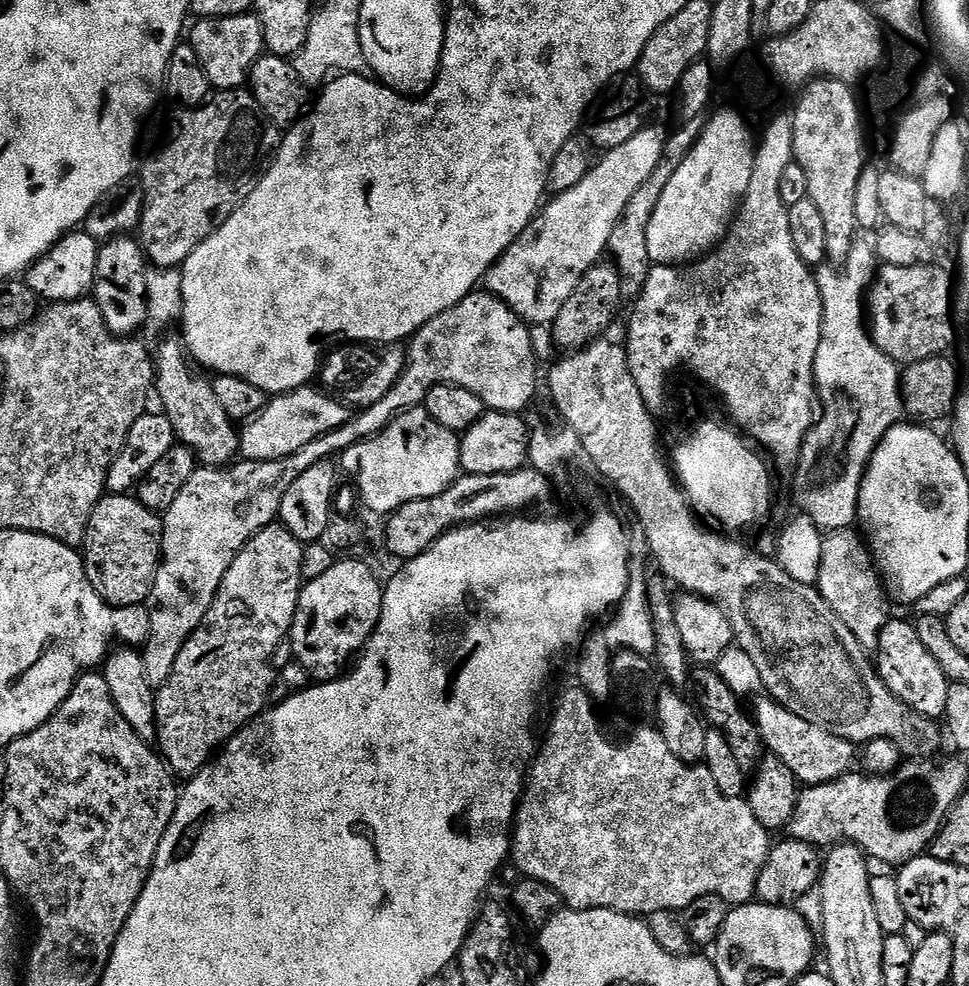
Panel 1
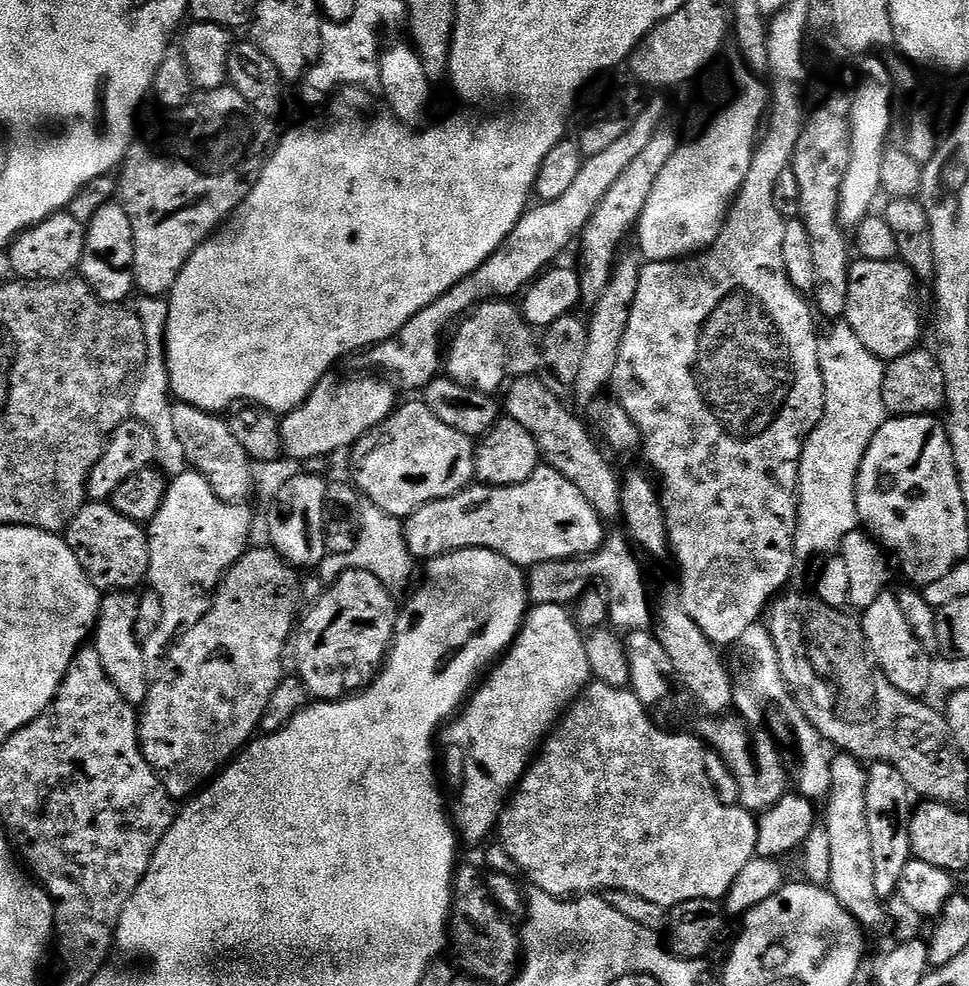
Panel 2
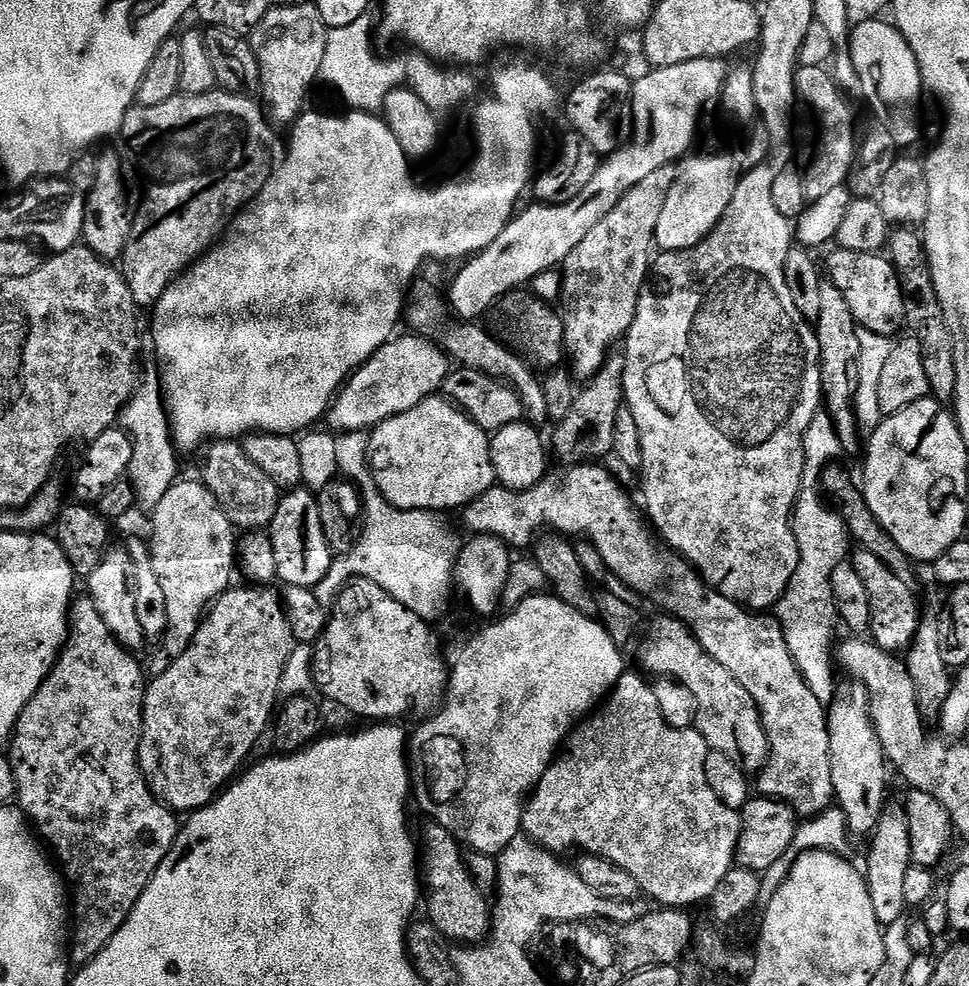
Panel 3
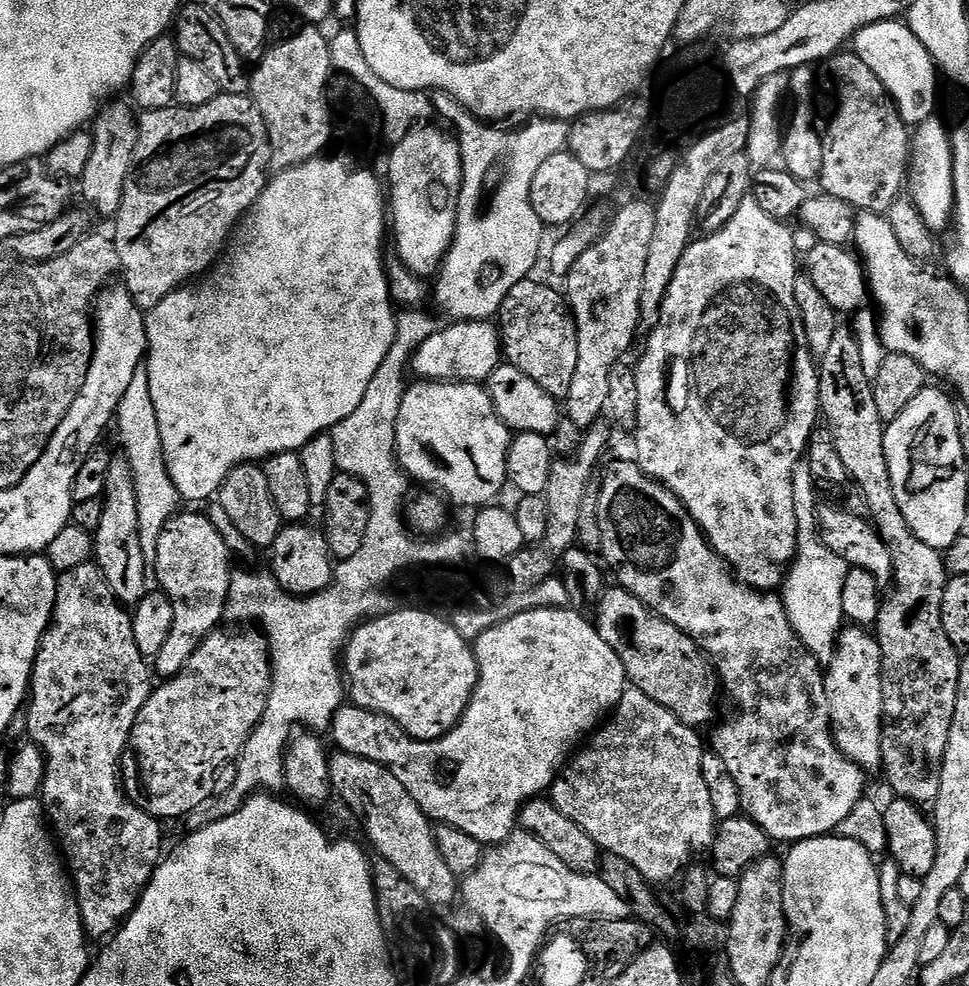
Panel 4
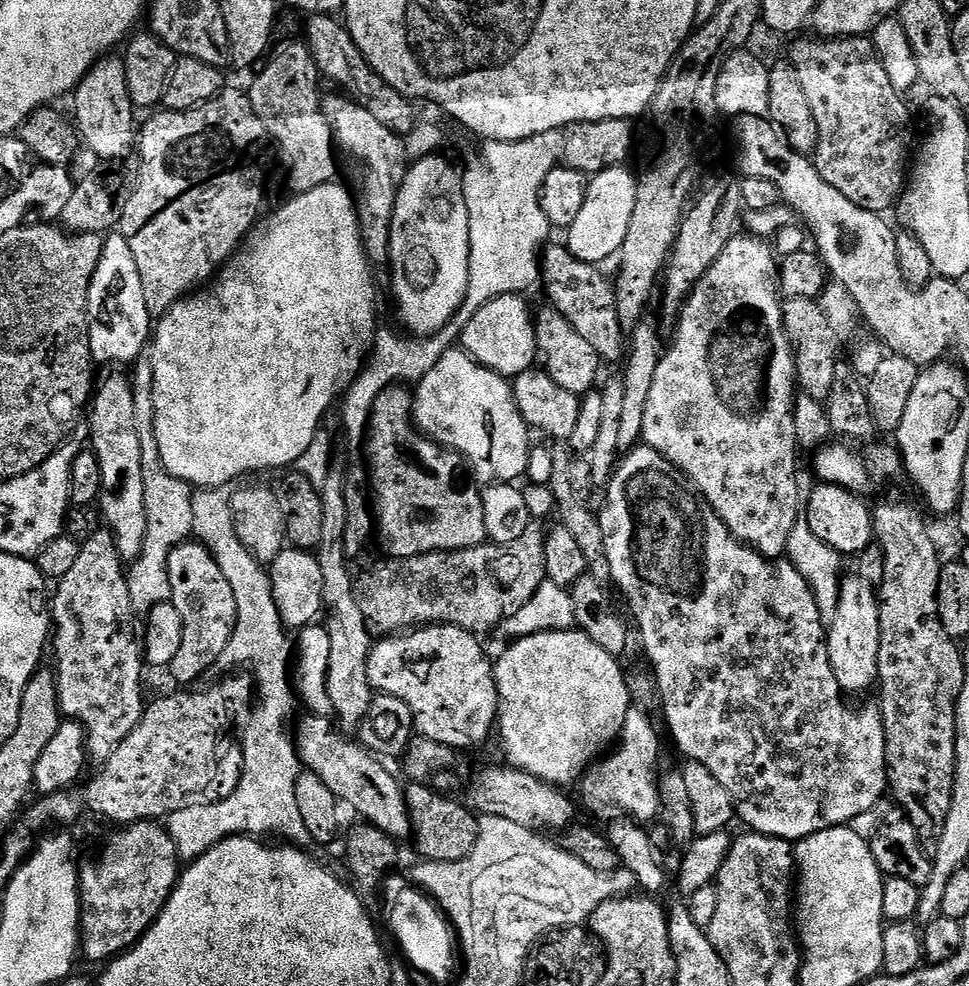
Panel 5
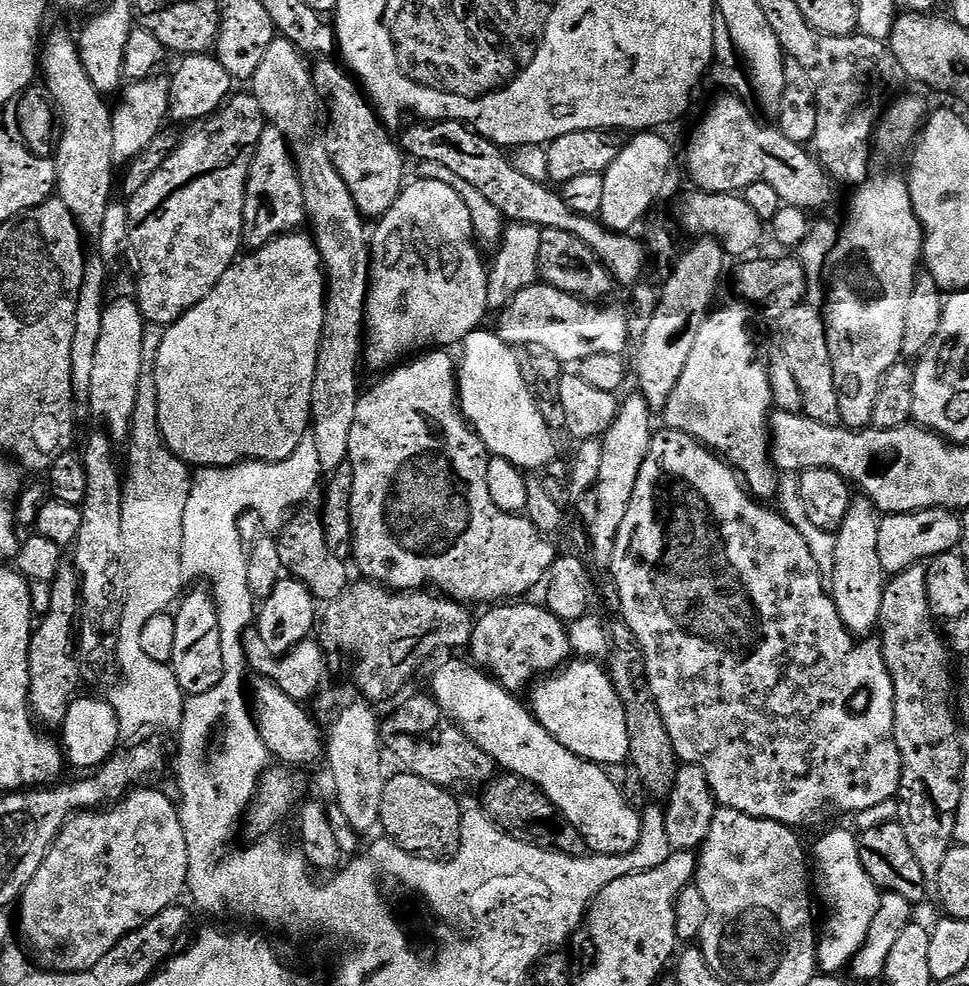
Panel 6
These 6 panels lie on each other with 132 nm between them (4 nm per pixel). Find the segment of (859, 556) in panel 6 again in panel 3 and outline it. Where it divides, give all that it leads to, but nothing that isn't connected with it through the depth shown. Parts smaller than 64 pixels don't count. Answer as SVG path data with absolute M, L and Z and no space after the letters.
M837 698L827 709L830 734L830 774L834 784L834 800L844 812L848 831L853 837L867 837L876 829L886 803L888 772L890 765L878 742L878 734L872 725L863 703Z

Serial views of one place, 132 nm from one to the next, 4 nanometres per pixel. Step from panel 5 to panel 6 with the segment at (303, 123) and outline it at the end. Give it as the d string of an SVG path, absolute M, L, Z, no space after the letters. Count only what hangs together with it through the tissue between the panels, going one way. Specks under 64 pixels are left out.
M266 126L248 171L247 194L243 204L243 243L252 250L261 248L291 229L292 218L303 215L304 199L299 169L291 147L277 128Z

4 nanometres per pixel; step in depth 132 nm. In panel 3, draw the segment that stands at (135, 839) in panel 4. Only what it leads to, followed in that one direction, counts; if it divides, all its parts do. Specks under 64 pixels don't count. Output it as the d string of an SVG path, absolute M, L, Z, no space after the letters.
M87 594L81 596L81 600L79 597L70 609L68 640L64 644L64 649L60 651L60 655L56 657L52 673L42 682L42 686L34 694L32 701L22 710L16 723L16 731L10 737L10 745L12 744L10 759L12 773L16 779L15 799L18 801L18 807L28 817L31 827L39 833L43 843L50 849L51 855L58 861L63 879L70 889L70 912L74 917L74 927L70 932L70 960L76 966L89 964L107 946L110 938L118 934L126 918L130 918L138 898L151 882L153 874L156 873L156 867L164 861L166 854L174 846L178 831L178 820L172 809L157 800L156 795L148 788L148 783L144 781L143 774L140 773L140 725L144 723L146 691L144 672L136 661L137 657L122 647L114 638L114 634L110 634L106 622L102 622L102 614L98 614L98 606L94 606L92 597Z

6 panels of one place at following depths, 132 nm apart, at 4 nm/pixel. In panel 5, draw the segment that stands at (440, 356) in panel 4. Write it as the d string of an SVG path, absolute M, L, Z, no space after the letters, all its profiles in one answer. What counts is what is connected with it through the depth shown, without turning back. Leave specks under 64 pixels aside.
M520 294L499 296L494 302L486 302L462 325L459 347L468 353L471 360L494 370L505 378L514 378L537 363L536 332L533 309L528 309L525 297Z

